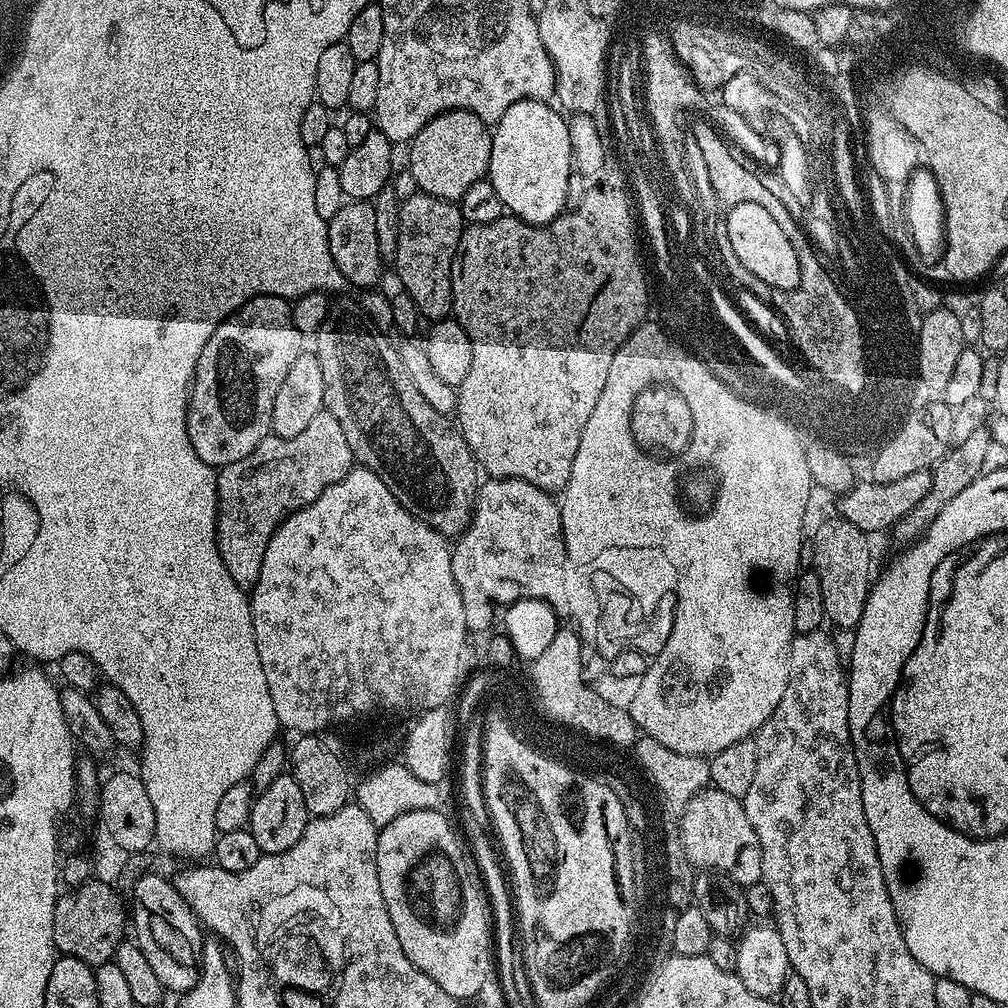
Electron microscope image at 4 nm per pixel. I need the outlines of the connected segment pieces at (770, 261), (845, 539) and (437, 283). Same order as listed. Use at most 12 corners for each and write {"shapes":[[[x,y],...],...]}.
{"shapes":[[[766,206],[727,209],[731,255],[771,288],[798,280],[794,246]],[[828,520],[811,537],[824,614],[855,629],[874,583],[869,533]],[[451,200],[400,208],[399,287],[429,321],[452,310],[465,230]]]}

